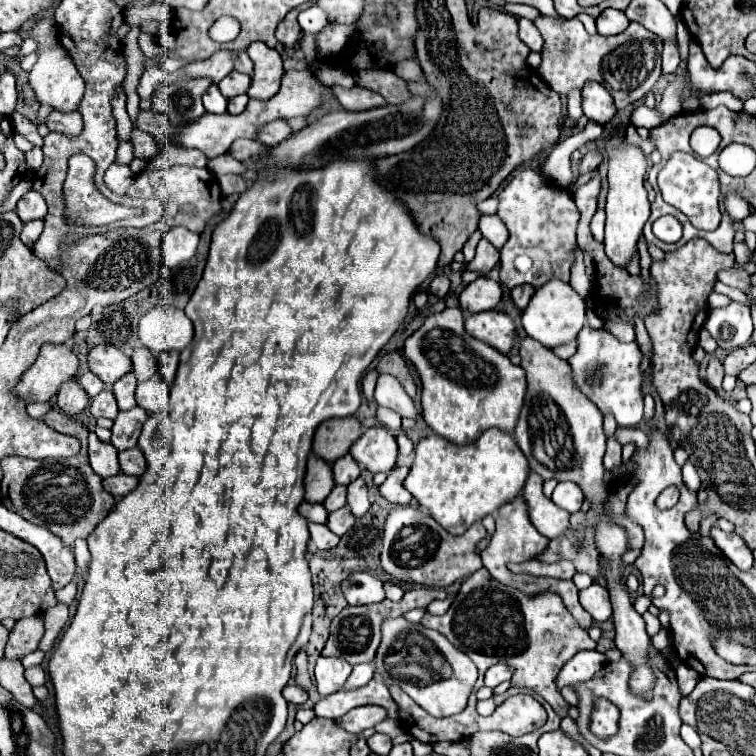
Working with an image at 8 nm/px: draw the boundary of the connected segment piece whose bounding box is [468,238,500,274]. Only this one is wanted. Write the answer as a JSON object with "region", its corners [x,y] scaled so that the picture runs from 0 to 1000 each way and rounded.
{"region":[[[638,315],[638,317],[632,320],[627,344],[619,349],[619,357],[635,357],[638,362],[643,362],[643,360],[648,360],[659,347],[661,347],[661,336],[656,333],[656,328],[653,328],[643,315]]]}

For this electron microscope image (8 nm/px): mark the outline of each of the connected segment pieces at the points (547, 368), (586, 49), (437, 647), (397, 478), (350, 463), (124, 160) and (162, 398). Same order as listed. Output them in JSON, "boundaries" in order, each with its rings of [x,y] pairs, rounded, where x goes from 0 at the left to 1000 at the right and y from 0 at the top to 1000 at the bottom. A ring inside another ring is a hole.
{"boundaries":[[[[693,447],[688,452],[688,474],[698,500],[696,534],[680,571],[688,595],[693,598],[701,619],[720,635],[735,632],[762,638],[775,659],[780,659],[783,672],[796,672],[804,656],[804,646],[799,640],[796,616],[802,577],[796,571],[794,542],[759,513],[751,479],[741,476],[722,458],[712,455],[704,447]]],[[[714,19],[706,32],[720,50],[717,85],[712,98],[722,106],[722,111],[728,111],[733,122],[743,127],[749,127],[757,116],[770,116],[778,106],[788,106],[810,124],[815,143],[823,146],[852,130],[876,98],[876,50],[857,42],[844,29],[833,29],[823,45],[804,50],[794,45],[780,48],[765,24],[749,26]]],[[[516,817],[505,828],[505,852],[497,862],[497,884],[500,894],[511,907],[529,907],[548,929],[553,929],[566,944],[577,950],[606,944],[616,937],[624,907],[632,897],[632,886],[627,876],[601,857],[590,841],[577,833],[569,833],[556,825],[542,825],[537,817]],[[585,876],[598,881],[595,897],[582,894]]],[[[529,616],[529,619],[524,619],[521,624],[516,624],[513,632],[511,632],[511,638],[503,643],[503,653],[505,653],[513,664],[519,664],[519,667],[532,667],[532,669],[542,667],[545,653],[532,643],[537,627],[540,627],[540,619],[532,619],[532,616]]],[[[463,601],[447,606],[439,614],[439,624],[442,624],[442,638],[452,640],[452,643],[460,643],[463,638],[468,638],[476,630],[476,619],[474,619],[471,608]]],[[[159,188],[156,201],[153,201],[153,214],[156,217],[172,217],[177,209],[177,196],[172,188]]],[[[201,500],[196,505],[185,505],[180,513],[180,534],[190,540],[196,548],[206,548],[222,540],[225,513],[214,500]]]]}

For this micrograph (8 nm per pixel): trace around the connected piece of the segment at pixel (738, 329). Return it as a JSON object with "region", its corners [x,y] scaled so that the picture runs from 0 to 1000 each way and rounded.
{"region":[[[966,399],[966,405],[960,407],[939,410],[931,434],[958,463],[987,458],[997,437],[992,407],[976,399]]]}

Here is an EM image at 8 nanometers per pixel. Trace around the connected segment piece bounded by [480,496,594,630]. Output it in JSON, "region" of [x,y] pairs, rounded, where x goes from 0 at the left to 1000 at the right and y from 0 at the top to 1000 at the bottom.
{"region":[[[685,656],[683,661],[677,661],[675,667],[667,667],[656,680],[653,680],[653,688],[656,688],[656,704],[653,709],[648,712],[648,720],[635,730],[638,735],[638,743],[640,743],[640,751],[648,757],[648,762],[659,770],[664,770],[667,775],[675,775],[675,778],[685,778],[688,783],[693,783],[696,788],[709,788],[709,786],[717,786],[717,783],[733,783],[743,791],[746,802],[751,804],[751,810],[759,815],[759,820],[765,823],[767,831],[778,833],[783,828],[783,815],[772,810],[772,804],[767,802],[765,796],[765,778],[759,775],[757,767],[735,767],[735,765],[717,765],[717,762],[701,762],[701,759],[677,759],[672,754],[672,746],[690,746],[696,741],[704,741],[712,735],[712,730],[717,730],[725,720],[725,712],[720,712],[704,693],[701,693],[701,685],[698,685],[698,677],[696,677],[696,667],[693,661]]]}

